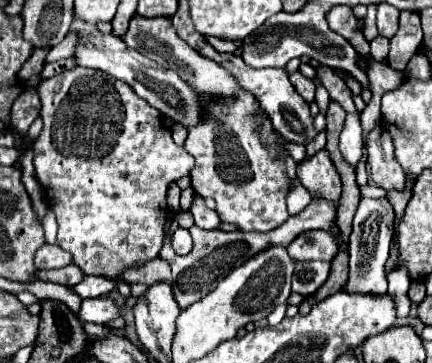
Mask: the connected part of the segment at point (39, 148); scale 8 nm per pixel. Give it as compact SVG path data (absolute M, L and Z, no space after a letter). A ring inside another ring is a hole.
M71 69L71 71L63 71L51 79L45 79L37 85L37 93L41 99L41 117L43 117L43 131L35 141L35 173L37 179L41 181L41 185L47 191L49 201L53 203L53 213L57 217L59 223L59 233L57 233L57 243L61 249L69 251L73 257L73 265L77 265L85 275L97 275L97 277L105 277L105 279L117 279L121 277L121 273L125 269L131 267L141 267L143 263L155 259L163 247L163 239L165 239L165 221L169 217L169 209L167 209L167 189L173 181L185 177L191 173L191 165L195 165L195 159L179 145L175 145L175 141L171 139L171 131L169 127L163 125L159 111L153 109L151 105L147 105L147 101L143 101L137 93L131 93L131 87L127 87L127 83L115 79L115 77L107 77L107 73L99 73L97 69Z

